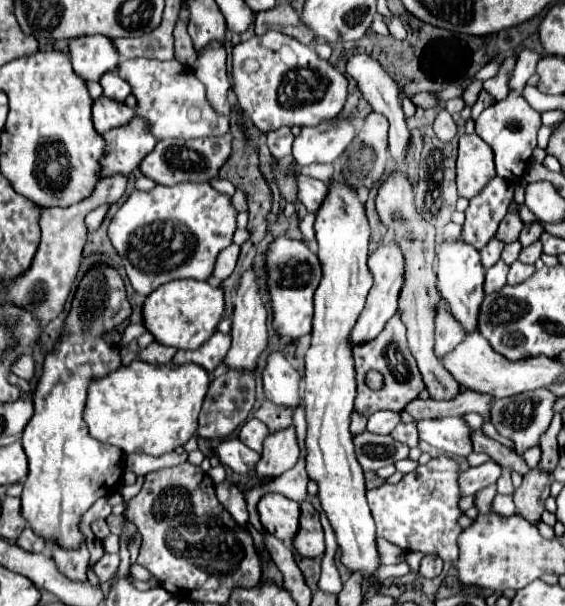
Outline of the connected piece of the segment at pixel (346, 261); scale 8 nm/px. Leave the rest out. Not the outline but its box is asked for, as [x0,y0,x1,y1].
[303,177,381,583]

